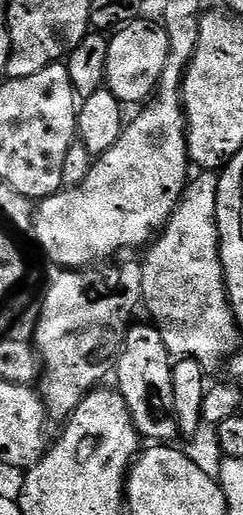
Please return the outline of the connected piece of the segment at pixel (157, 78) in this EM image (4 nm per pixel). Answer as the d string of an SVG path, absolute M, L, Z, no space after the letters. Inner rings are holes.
M147 18L124 24L109 39L109 66L105 87L124 106L142 105L158 89L168 58L169 38L162 26L158 23L150 24ZM147 95L149 96L146 98Z

